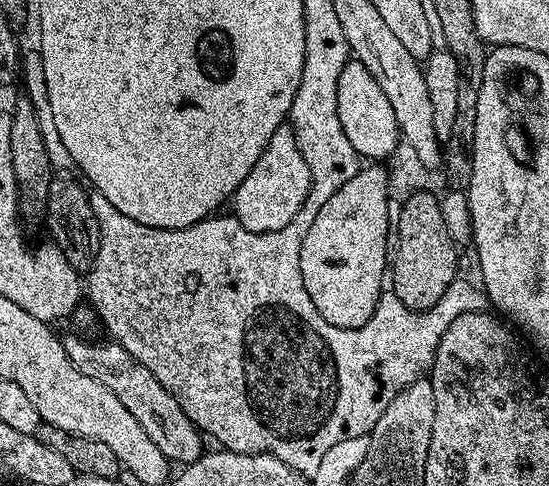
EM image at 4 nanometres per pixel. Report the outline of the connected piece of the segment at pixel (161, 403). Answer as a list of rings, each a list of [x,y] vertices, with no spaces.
[[[75,332],[62,337],[64,351],[75,368],[79,369],[85,376],[97,380],[103,384],[108,391],[115,393],[115,396],[122,401],[124,408],[143,427],[143,432],[159,447],[166,459],[181,466],[186,466],[201,458],[205,452],[203,447],[204,437],[200,429],[194,424],[192,417],[183,412],[182,406],[154,374],[143,364],[135,361],[126,349],[112,340],[87,339]]]

